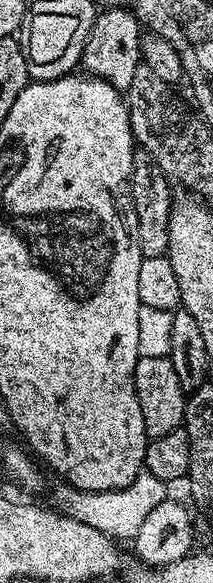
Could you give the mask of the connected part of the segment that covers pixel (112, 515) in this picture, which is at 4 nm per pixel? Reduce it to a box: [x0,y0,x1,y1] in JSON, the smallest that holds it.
[50,469,169,540]

